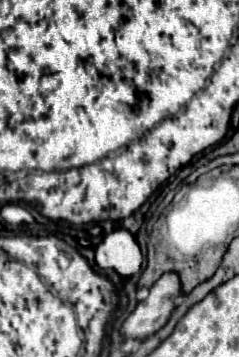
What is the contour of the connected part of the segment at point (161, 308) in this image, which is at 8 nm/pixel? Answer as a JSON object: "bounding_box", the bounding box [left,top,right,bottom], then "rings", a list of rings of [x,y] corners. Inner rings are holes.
{"bounding_box":[122,271,182,339],"rings":[[[174,271],[164,273],[152,287],[150,295],[136,305],[122,325],[122,335],[126,339],[146,339],[166,325],[174,311],[174,299],[182,293],[180,279]]]}

